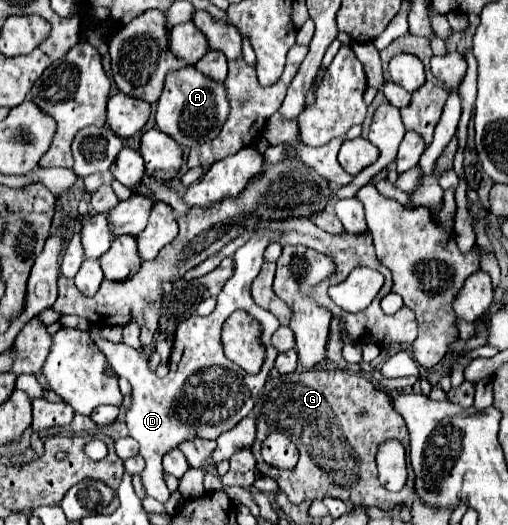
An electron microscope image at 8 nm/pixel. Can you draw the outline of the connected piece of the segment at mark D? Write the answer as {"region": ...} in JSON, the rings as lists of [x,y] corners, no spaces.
{"region":[[[252,234],[250,240],[240,250],[236,250],[234,276],[226,282],[226,286],[218,294],[216,310],[210,316],[194,314],[178,326],[170,354],[170,372],[164,378],[158,378],[151,372],[149,360],[142,357],[137,350],[130,348],[124,342],[110,342],[100,338],[98,326],[90,328],[90,338],[104,352],[110,366],[116,370],[118,376],[128,378],[128,382],[132,384],[132,404],[126,412],[126,426],[128,426],[128,436],[132,436],[140,444],[140,454],[146,462],[146,468],[140,472],[146,496],[152,496],[160,502],[166,502],[170,498],[170,490],[164,482],[164,472],[162,472],[162,456],[170,452],[170,448],[176,448],[178,444],[194,436],[204,440],[216,440],[220,432],[226,432],[228,428],[234,428],[240,420],[244,420],[256,404],[258,388],[262,388],[272,368],[264,364],[262,370],[256,376],[252,376],[246,374],[242,368],[234,368],[234,364],[228,362],[230,374],[226,374],[226,356],[222,352],[220,332],[222,324],[234,310],[246,310],[262,324],[262,342],[266,346],[270,344],[270,336],[280,324],[264,308],[258,308],[258,304],[250,296],[250,284],[258,276],[264,260],[260,256],[264,254],[270,242],[272,238],[268,234],[266,236]]]}

